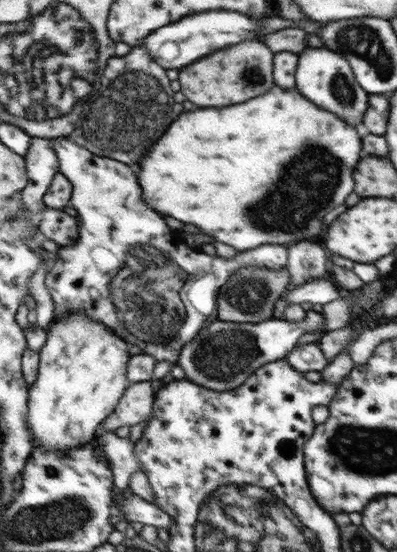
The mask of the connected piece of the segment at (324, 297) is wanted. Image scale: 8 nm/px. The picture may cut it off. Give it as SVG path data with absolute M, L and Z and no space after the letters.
M316 278L297 285L285 295L285 303L324 305L338 297L338 287L330 280Z

